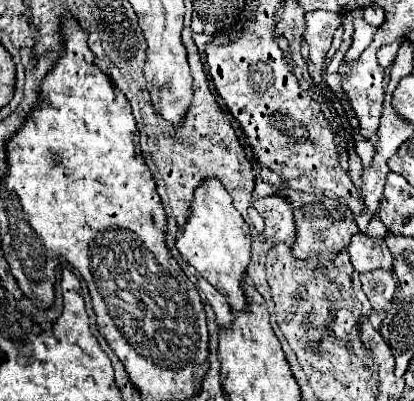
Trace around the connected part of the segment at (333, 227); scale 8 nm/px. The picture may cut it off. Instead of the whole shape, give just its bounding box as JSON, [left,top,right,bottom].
[254,177,358,259]

